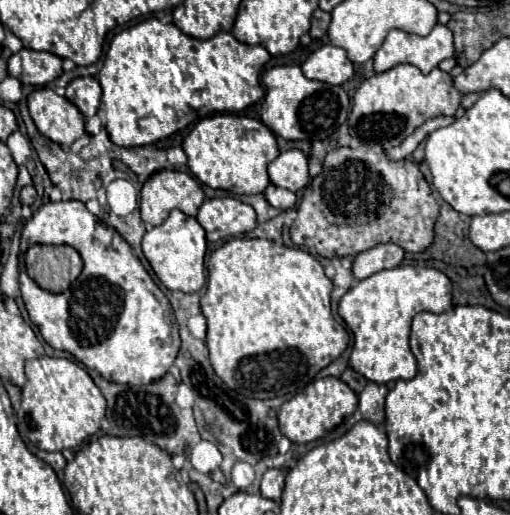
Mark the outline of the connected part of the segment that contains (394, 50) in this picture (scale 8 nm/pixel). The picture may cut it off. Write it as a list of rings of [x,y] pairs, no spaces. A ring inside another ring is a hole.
[[[437,23],[425,37],[391,29],[373,61],[377,73],[387,71],[399,63],[409,63],[419,67],[423,73],[429,73],[449,57],[453,57],[453,33],[447,25]]]

